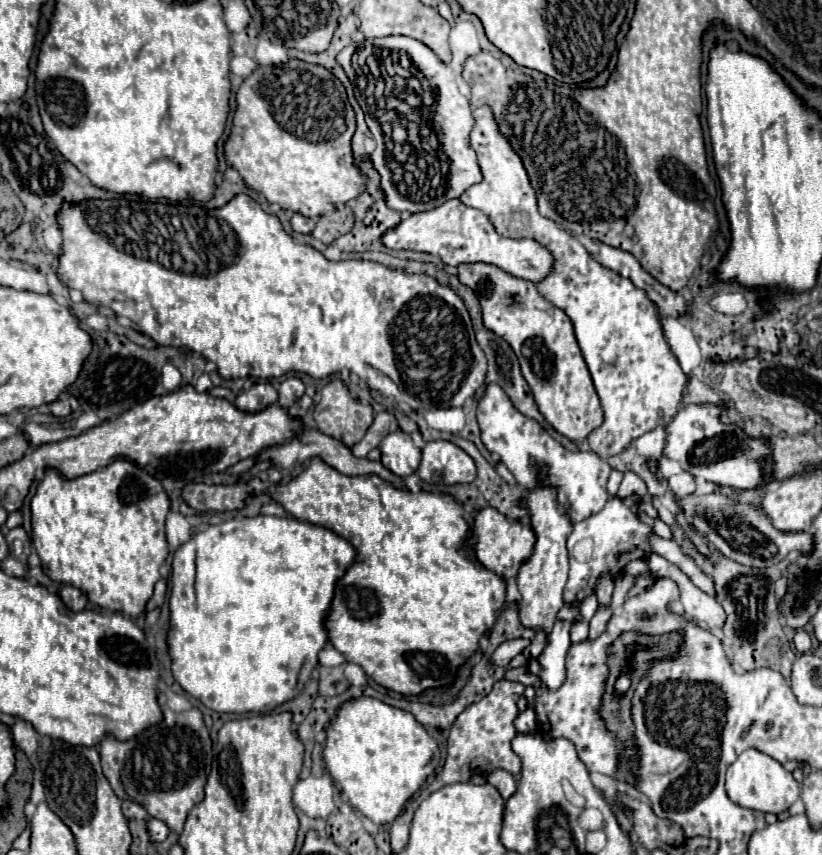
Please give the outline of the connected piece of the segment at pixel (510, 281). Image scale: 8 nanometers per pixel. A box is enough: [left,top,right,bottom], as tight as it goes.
[458,264,604,442]

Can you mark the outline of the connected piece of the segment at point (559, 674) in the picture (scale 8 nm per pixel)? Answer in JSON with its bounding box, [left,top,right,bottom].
[528,622,570,690]

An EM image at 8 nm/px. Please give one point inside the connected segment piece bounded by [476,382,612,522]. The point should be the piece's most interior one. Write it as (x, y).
(580, 477)

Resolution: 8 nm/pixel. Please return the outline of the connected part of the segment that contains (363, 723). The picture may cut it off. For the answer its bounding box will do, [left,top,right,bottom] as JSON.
[322,696,438,826]

